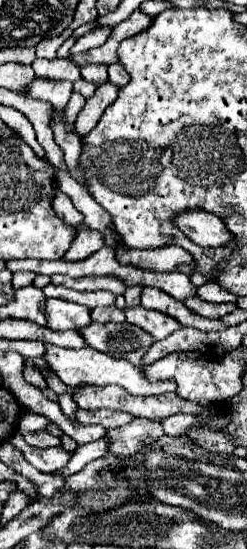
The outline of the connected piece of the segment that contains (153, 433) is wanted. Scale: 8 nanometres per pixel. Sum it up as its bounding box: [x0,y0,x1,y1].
[105,419,163,457]

